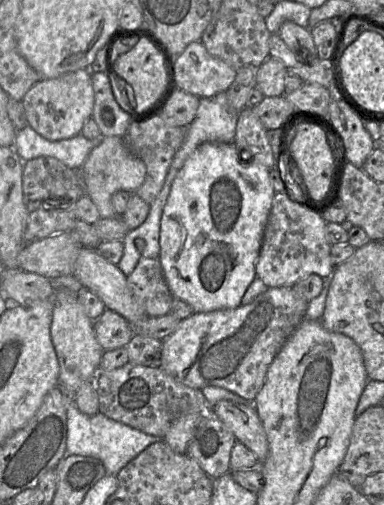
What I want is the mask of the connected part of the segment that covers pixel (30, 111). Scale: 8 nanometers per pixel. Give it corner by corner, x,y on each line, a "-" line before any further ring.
80,69
37,82
22,100
29,126
51,141
69,139
81,134
85,122
92,117
94,108
91,75
88,69

